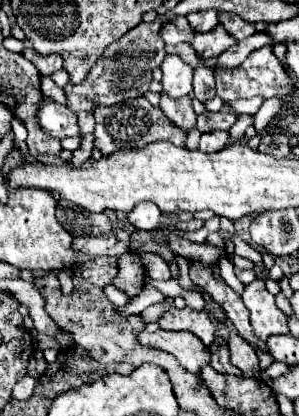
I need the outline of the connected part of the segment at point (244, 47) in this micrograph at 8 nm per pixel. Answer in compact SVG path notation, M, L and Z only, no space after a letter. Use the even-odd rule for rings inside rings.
M256 32L250 38L244 38L244 40L236 42L234 46L230 46L224 54L220 54L218 56L218 66L222 66L222 68L234 68L240 62L244 62L250 52L254 52L254 50L266 46L266 44L274 46L274 40L268 34L264 34L264 32L262 34Z

